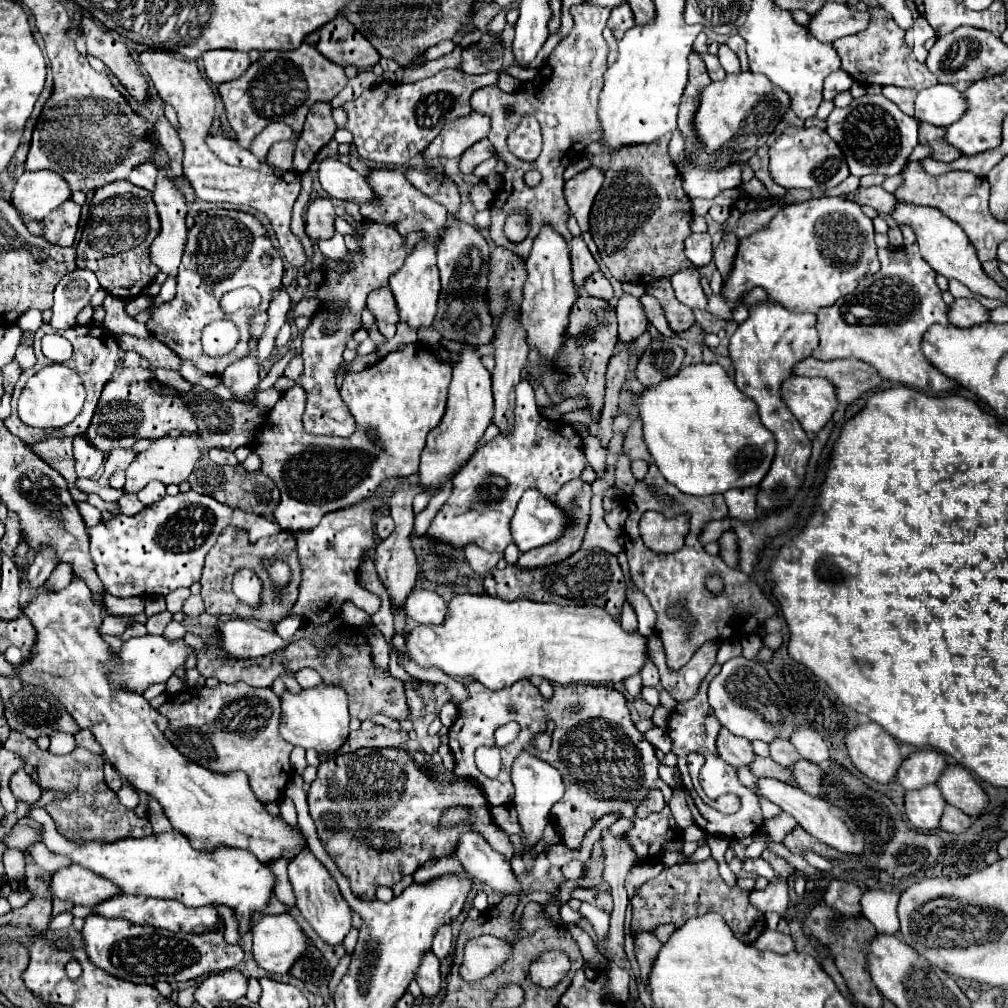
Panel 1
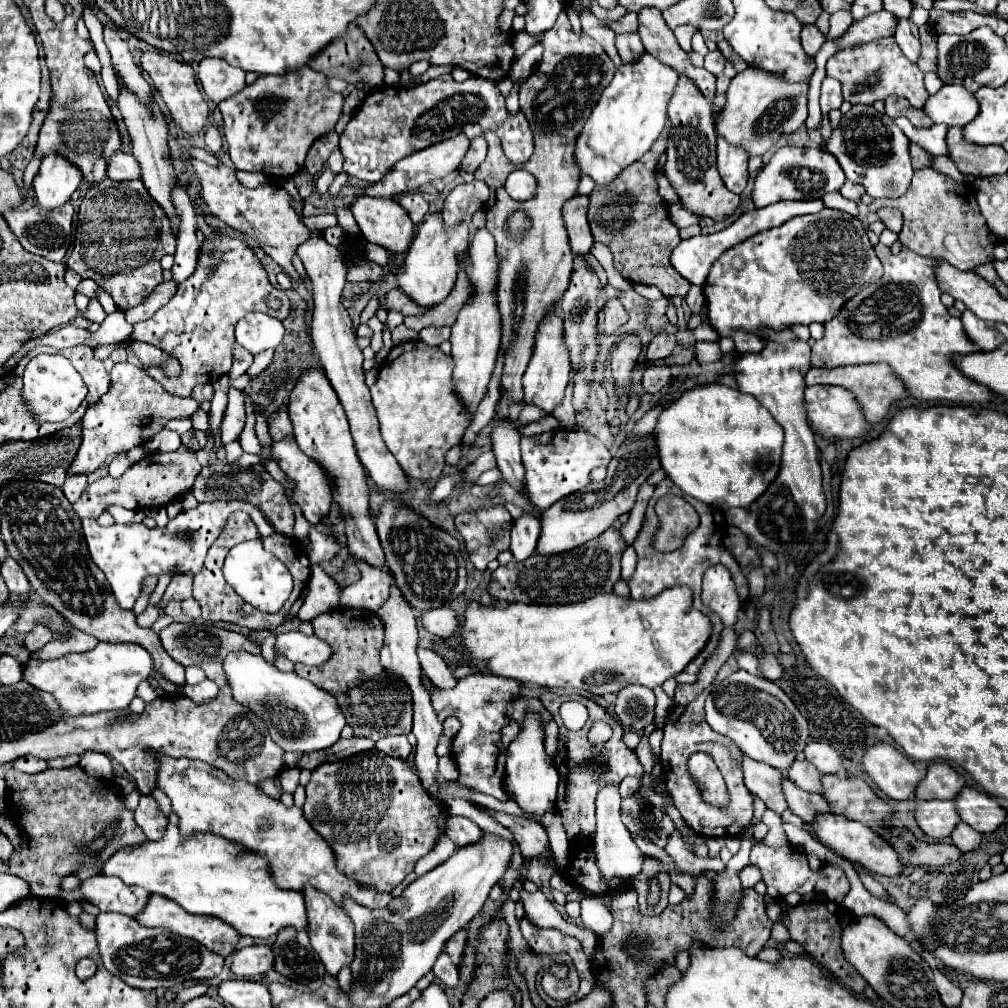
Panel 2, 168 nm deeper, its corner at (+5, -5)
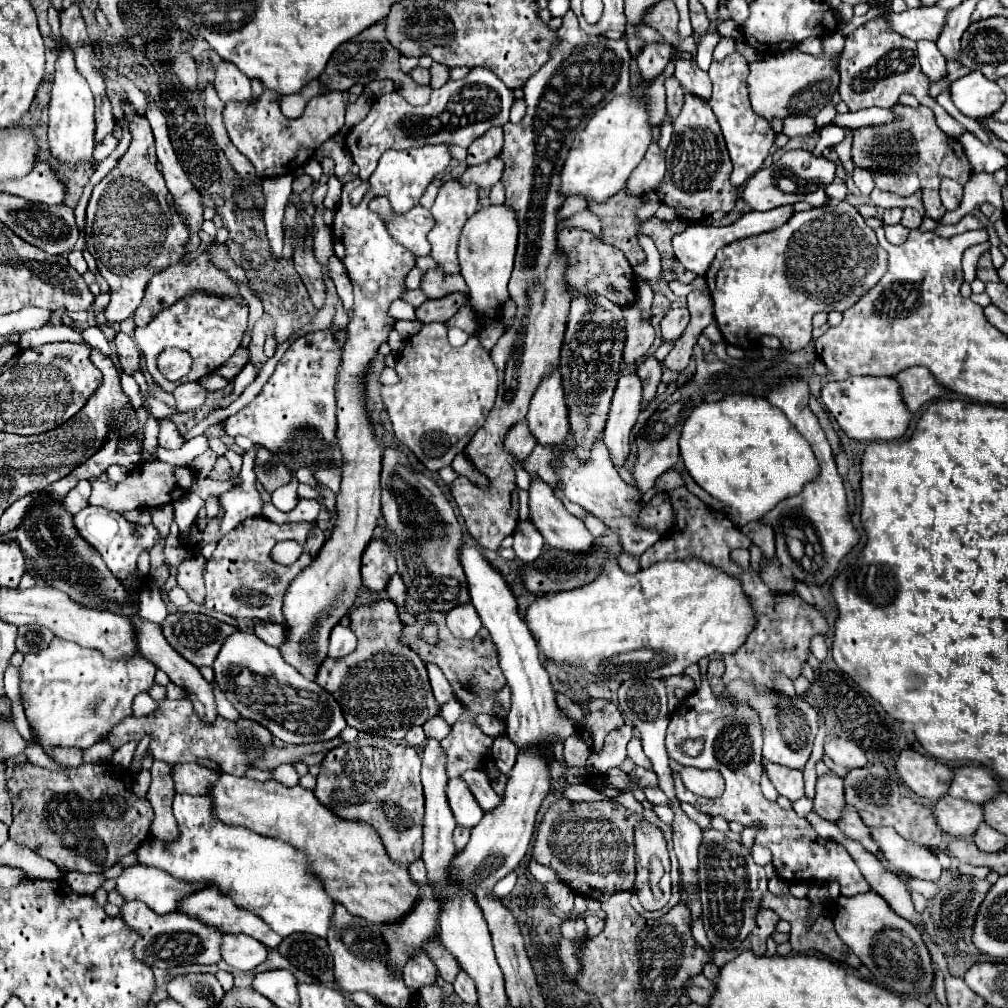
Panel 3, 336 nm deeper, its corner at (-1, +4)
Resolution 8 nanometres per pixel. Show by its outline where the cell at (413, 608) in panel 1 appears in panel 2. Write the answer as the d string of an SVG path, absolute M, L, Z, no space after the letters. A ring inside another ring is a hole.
M442 606L438 610L428 610L422 616L424 616L424 628L440 638L454 638L460 632L460 618L448 606Z

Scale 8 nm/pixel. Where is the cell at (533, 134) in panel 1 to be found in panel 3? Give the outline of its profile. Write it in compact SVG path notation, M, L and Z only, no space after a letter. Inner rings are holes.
M474 67L464 79L448 79L440 89L432 89L430 101L422 107L410 105L398 91L378 95L366 115L346 137L346 147L360 169L360 179L368 179L380 155L386 149L410 149L434 143L456 143L470 147L470 143L486 133L490 127L508 123L508 111L514 101L512 91L490 69Z

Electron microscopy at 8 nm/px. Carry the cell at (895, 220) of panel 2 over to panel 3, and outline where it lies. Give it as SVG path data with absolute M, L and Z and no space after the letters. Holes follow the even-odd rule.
M906 207L900 223L902 223L904 227L908 227L908 229L916 229L916 227L920 225L920 219L922 219L922 217L920 217L920 213L918 213L916 209L910 209L910 207Z

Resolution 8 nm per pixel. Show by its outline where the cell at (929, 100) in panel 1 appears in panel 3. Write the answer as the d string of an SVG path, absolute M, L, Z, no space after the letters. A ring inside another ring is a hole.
M972 71L950 83L950 97L954 105L972 119L990 117L1002 107L1002 89L994 81L988 81L982 73Z

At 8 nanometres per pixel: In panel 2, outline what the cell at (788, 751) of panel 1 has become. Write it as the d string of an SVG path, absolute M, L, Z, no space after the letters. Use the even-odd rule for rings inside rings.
M798 758L792 768L788 770L788 778L802 790L812 792L812 794L822 794L822 774L820 770L816 770L816 766L812 766L810 762Z

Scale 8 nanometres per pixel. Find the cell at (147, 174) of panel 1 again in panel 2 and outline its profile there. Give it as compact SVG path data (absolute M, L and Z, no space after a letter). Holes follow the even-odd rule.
M116 152L106 158L106 172L108 172L108 178L116 182L140 178L138 162L130 154L124 154L124 152Z

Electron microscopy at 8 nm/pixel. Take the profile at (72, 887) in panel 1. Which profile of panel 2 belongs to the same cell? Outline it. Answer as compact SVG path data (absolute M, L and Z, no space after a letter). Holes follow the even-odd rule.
M94 876L82 882L84 896L100 908L100 912L122 912L128 916L144 910L152 892L124 884L116 876Z

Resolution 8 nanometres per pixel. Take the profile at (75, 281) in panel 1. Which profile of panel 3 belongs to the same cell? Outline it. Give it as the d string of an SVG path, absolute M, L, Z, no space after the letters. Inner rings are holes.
M80 249L70 251L70 253L68 253L68 261L70 261L70 265L72 265L76 271L88 271L88 265L86 265L84 255L82 255Z

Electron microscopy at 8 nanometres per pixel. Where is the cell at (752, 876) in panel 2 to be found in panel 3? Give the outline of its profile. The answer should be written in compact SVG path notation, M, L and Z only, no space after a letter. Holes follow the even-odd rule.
M754 845L754 847L752 847L752 857L754 857L754 861L756 861L758 865L766 865L766 863L772 861L770 851L768 851L766 847L760 847L760 845Z

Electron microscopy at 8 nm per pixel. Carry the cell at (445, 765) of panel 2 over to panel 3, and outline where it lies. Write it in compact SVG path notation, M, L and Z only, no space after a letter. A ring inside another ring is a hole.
M452 777L448 781L446 795L448 795L448 801L450 801L450 809L454 813L454 819L456 819L456 823L460 827L478 825L484 811L476 803L474 795L470 793L470 789L468 789L468 785L466 785L466 781L462 777Z

